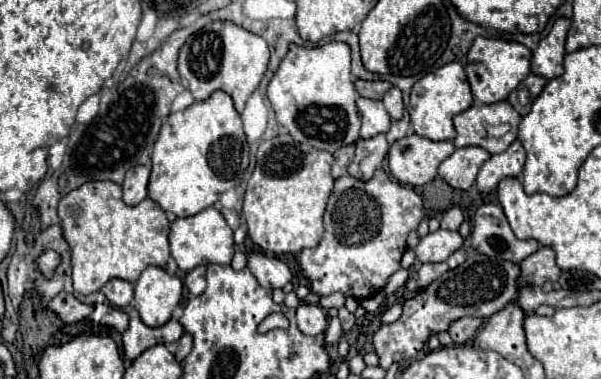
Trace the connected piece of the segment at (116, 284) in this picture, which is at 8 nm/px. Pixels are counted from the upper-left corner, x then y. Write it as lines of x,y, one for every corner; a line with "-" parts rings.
111,278
101,290
107,296
107,300
119,308
127,306
133,298
133,284
127,280
121,280
121,278

